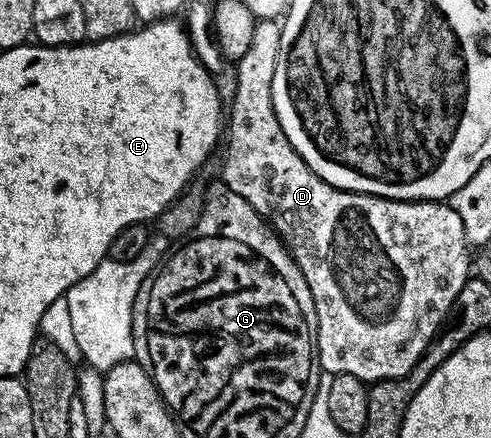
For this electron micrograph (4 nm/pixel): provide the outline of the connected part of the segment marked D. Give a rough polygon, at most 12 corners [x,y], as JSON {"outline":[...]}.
{"outline":[[258,20],[223,184],[285,242],[317,363],[407,375],[471,248],[445,201],[331,187],[271,99]]}

